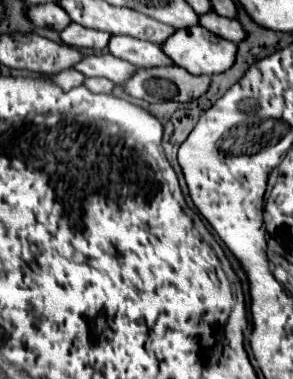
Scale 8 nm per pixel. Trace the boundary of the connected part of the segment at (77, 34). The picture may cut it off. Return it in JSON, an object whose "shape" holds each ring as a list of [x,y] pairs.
{"shape":[[[70,23],[70,25],[60,33],[60,37],[62,37],[62,41],[64,41],[66,45],[72,45],[72,47],[104,49],[104,47],[108,47],[110,33],[96,31],[96,29],[88,29],[88,27],[80,27],[78,23]]]}

